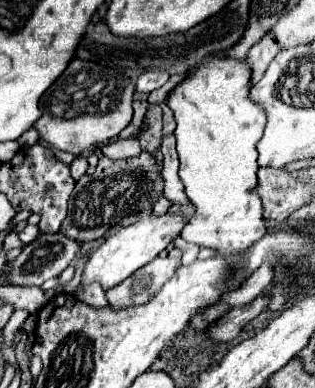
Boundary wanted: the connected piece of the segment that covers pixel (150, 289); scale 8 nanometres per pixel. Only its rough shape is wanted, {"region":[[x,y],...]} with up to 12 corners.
{"region":[[156,257],[106,297],[112,307],[148,303],[176,275],[178,259]]}

